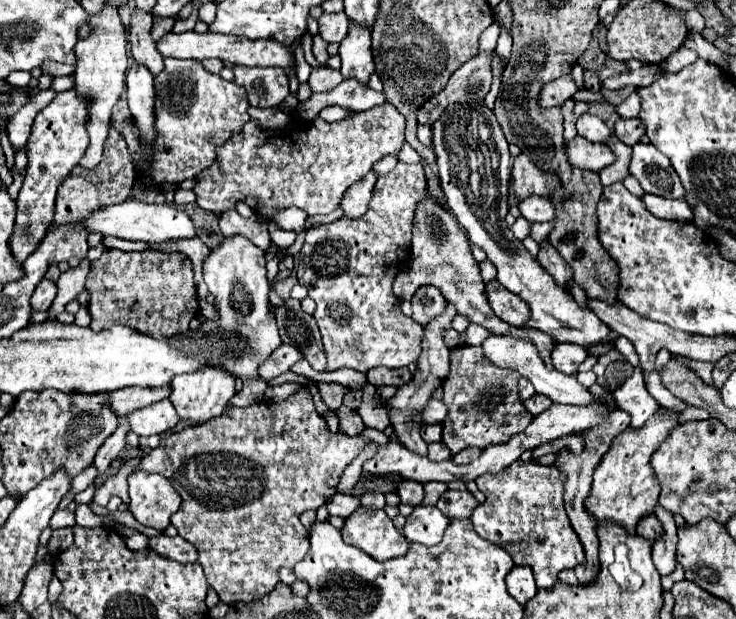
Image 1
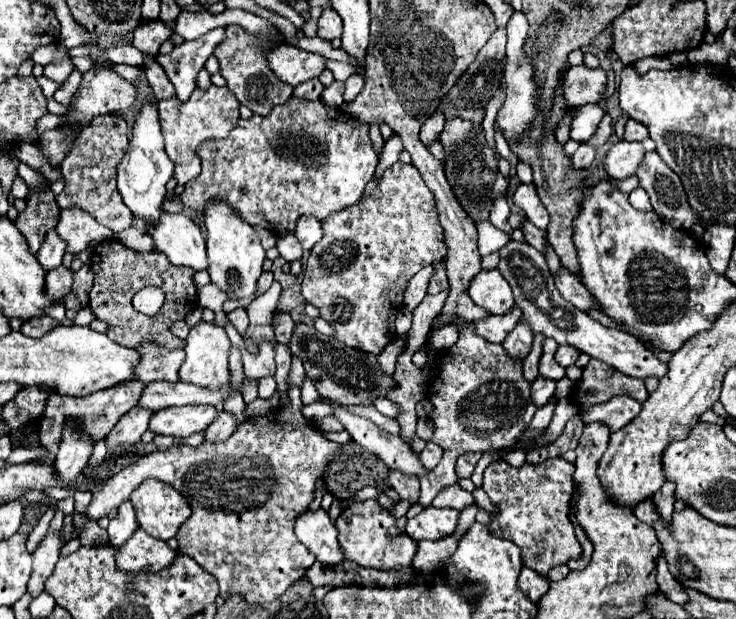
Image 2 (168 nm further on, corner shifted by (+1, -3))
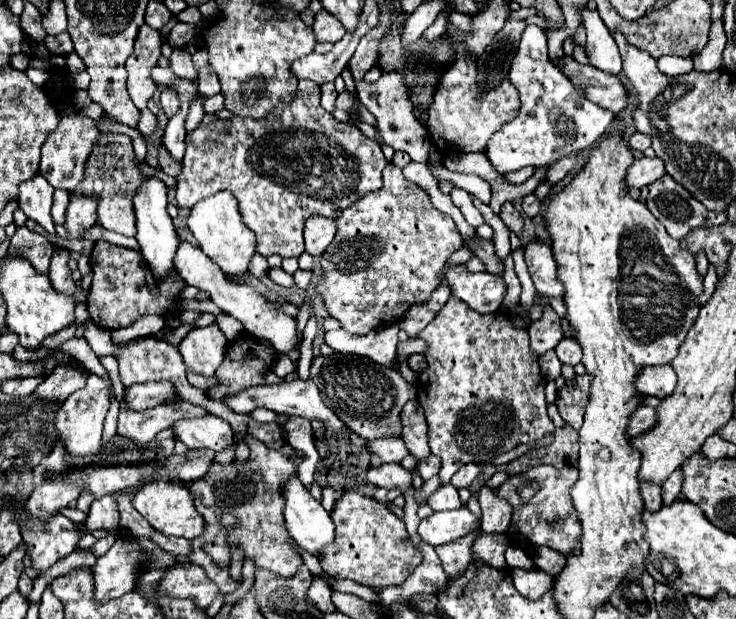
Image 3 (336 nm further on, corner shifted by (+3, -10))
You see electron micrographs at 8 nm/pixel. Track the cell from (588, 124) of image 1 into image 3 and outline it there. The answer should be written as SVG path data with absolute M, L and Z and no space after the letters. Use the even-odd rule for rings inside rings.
M527 25L521 33L519 49L509 69L509 81L519 91L519 113L495 131L485 151L491 165L503 175L527 165L543 167L571 151L591 147L615 117L611 111L587 101L581 91L571 87L569 79L549 61L547 37L537 25Z

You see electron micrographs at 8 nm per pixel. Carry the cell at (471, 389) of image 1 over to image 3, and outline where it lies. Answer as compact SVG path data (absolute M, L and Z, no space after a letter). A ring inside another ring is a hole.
M451 295L419 337L427 341L429 349L425 353L427 369L417 377L417 401L423 407L429 425L431 453L441 457L439 479L443 485L447 485L465 463L491 461L519 443L531 443L553 431L543 393L547 381L541 377L537 357L533 357L529 349L527 329L513 327L507 313L479 315L477 311L471 311L467 303Z

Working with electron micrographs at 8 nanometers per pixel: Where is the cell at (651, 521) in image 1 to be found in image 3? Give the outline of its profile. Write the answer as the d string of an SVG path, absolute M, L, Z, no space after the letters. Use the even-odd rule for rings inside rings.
M643 483L641 485L641 497L643 497L643 503L645 503L645 509L655 513L661 509L661 487L659 485L649 485L649 483Z

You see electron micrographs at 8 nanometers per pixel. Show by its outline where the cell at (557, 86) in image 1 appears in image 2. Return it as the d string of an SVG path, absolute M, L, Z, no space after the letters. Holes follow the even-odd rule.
M571 66L565 74L565 100L571 108L581 104L597 104L603 100L607 90L607 74L603 68L587 68L587 66Z

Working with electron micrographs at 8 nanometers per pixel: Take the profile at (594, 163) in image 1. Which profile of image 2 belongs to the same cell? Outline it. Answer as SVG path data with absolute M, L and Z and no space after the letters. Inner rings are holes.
M619 142L609 150L605 158L605 170L611 178L623 180L637 172L643 158L645 148L641 142Z

